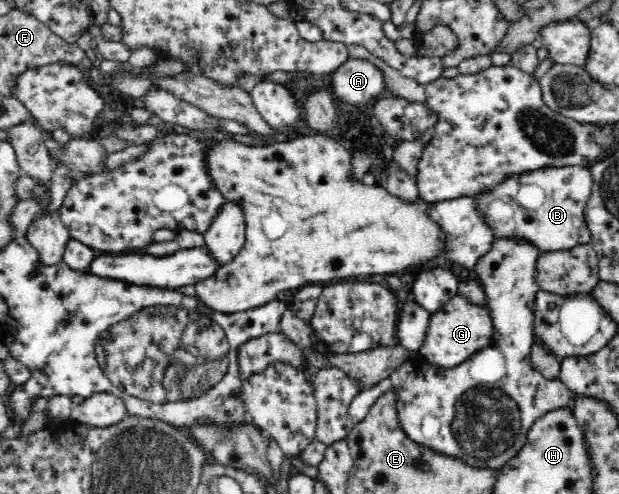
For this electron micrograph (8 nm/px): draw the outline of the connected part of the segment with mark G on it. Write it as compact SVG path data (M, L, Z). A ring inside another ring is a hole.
M453 296L440 310L431 314L423 345L418 353L428 362L442 368L454 368L473 354L488 348L494 339L492 315L486 306L478 306L465 296Z

